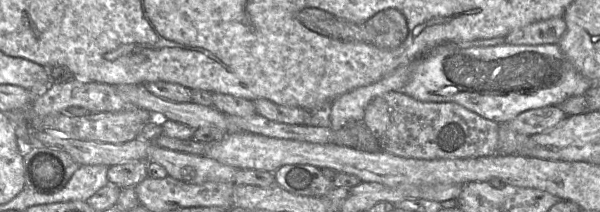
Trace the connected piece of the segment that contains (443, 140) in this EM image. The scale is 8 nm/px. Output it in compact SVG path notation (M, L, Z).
M389 91L368 104L363 122L382 150L404 158L433 160L496 154L499 123L455 102L424 102L401 91Z

